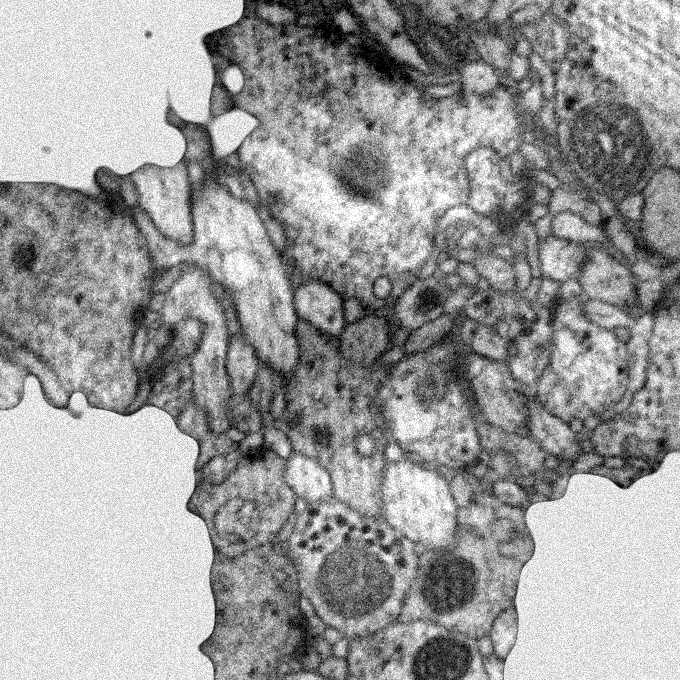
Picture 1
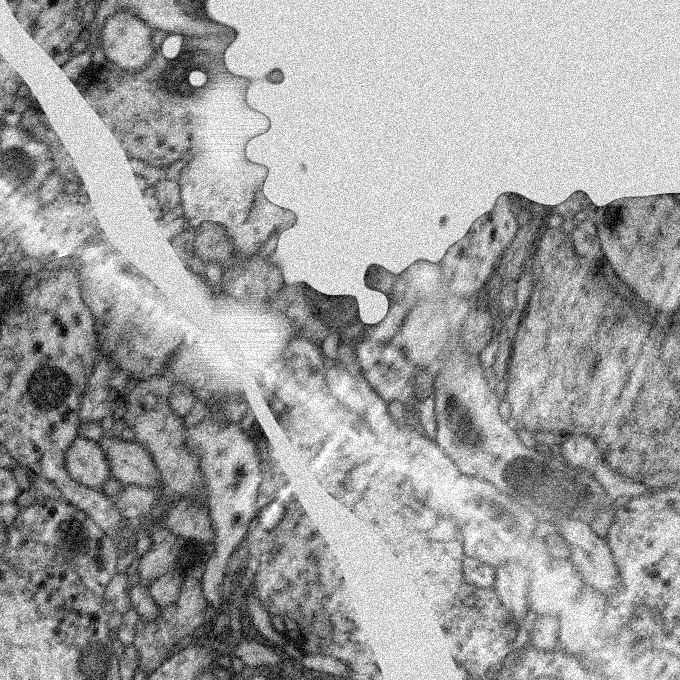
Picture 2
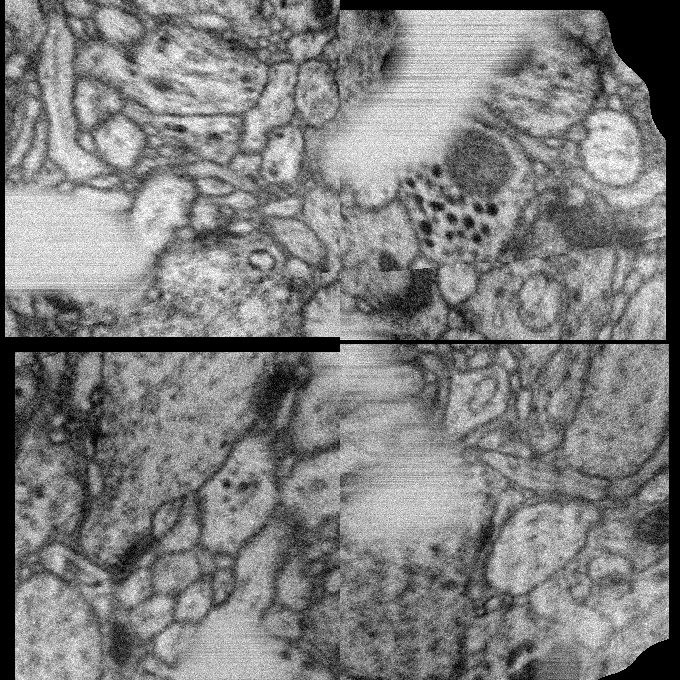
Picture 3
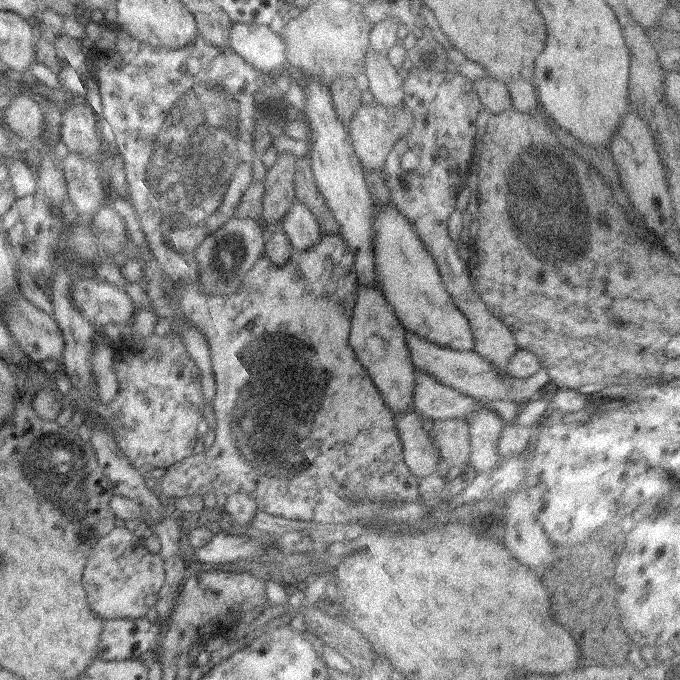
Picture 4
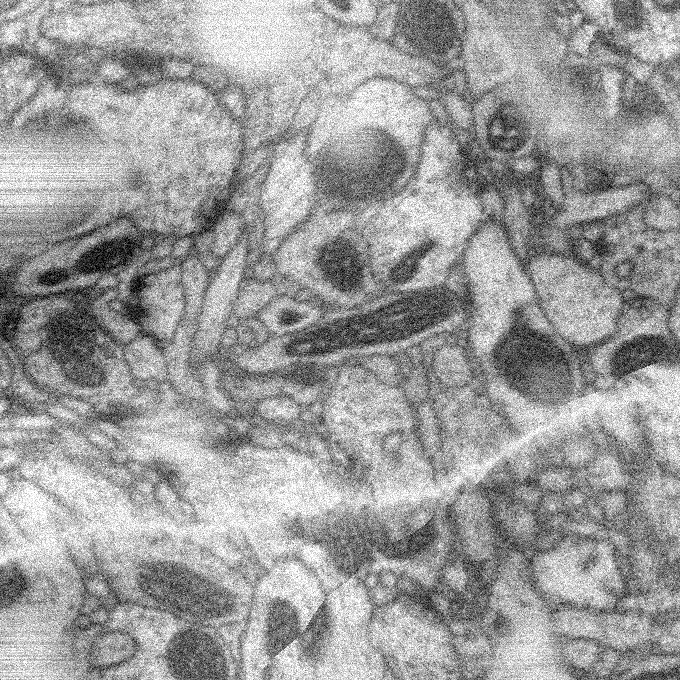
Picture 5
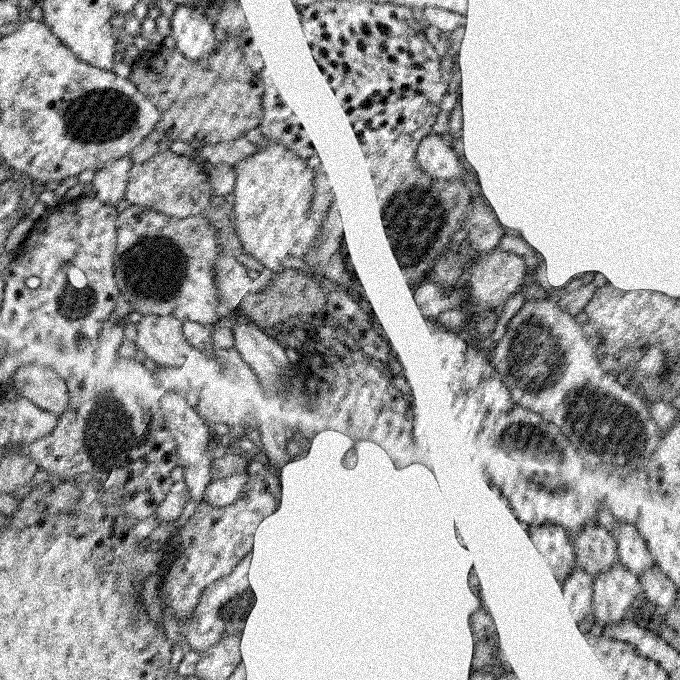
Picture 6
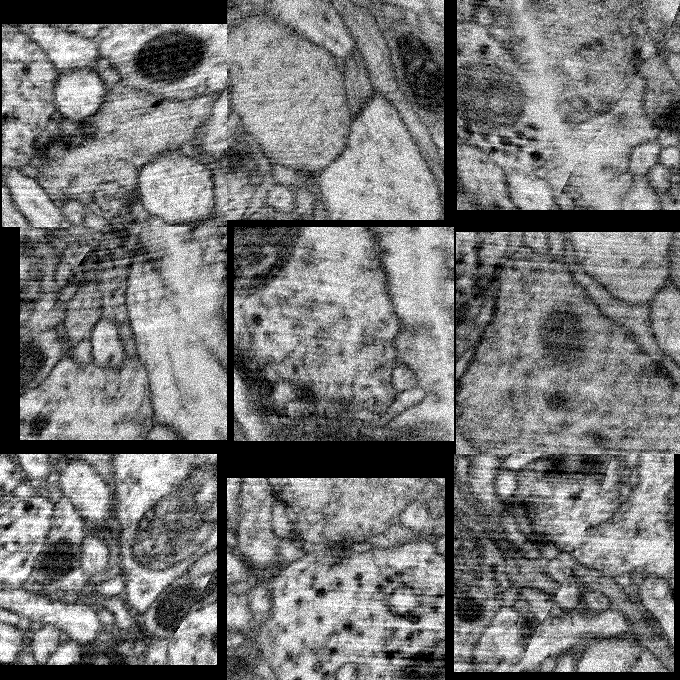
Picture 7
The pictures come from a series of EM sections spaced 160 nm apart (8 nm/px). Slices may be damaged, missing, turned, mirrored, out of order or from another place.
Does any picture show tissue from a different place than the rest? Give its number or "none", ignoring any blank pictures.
5

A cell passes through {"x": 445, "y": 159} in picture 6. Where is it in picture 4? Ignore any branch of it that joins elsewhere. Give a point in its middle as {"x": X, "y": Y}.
{"x": 258, "y": 46}

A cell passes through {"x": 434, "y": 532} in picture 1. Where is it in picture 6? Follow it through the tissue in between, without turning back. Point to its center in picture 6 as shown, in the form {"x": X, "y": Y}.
{"x": 272, "y": 201}

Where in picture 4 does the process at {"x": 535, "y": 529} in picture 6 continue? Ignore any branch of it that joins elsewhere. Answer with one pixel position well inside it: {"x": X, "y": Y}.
{"x": 380, "y": 342}

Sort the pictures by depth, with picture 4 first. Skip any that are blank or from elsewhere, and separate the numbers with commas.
4, 7, 1, 3, 2, 6

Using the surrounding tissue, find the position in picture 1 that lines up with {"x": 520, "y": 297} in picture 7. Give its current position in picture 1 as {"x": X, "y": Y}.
{"x": 111, "y": 362}

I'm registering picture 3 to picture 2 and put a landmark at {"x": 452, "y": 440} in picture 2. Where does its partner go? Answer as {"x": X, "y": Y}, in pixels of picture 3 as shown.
{"x": 311, "y": 466}

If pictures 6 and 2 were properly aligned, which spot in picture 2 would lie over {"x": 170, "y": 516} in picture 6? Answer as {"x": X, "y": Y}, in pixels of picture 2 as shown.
{"x": 117, "y": 615}

